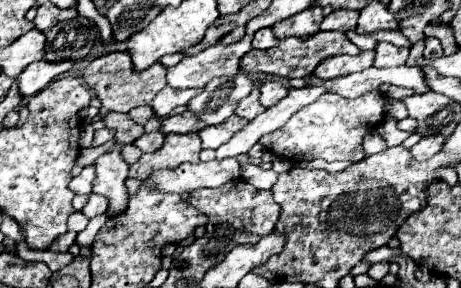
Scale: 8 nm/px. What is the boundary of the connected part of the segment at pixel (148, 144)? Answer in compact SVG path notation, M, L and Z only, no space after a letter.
M149 132L149 134L143 134L139 140L135 140L133 144L143 152L155 152L157 148L161 148L163 138L165 136L161 132Z

